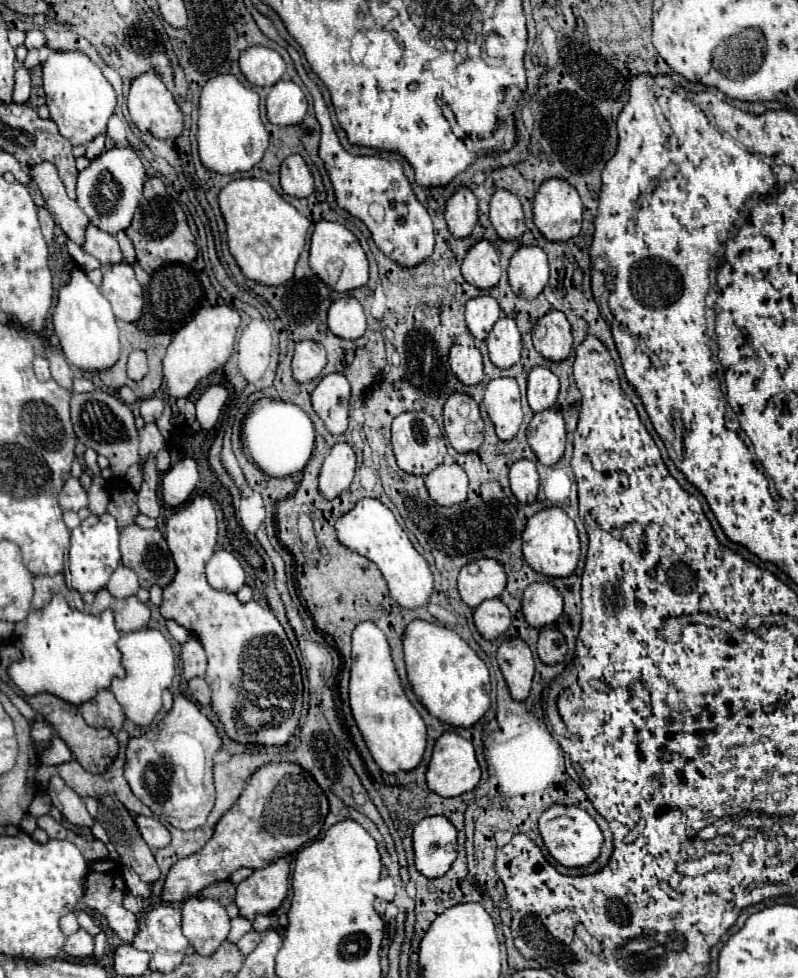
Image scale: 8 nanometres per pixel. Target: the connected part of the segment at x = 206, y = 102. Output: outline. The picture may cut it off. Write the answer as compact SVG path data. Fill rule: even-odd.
M218 74L204 84L200 94L198 152L206 168L218 174L246 172L262 160L268 140L270 136L260 118L260 96L256 90L244 86L234 74Z

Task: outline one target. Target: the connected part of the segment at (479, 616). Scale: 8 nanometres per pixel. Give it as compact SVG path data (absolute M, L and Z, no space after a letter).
M500 598L484 600L474 610L474 624L476 624L478 632L482 634L482 638L486 638L486 640L494 640L502 632L506 632L510 622L512 622L510 610L508 610L508 606L504 606L504 602Z

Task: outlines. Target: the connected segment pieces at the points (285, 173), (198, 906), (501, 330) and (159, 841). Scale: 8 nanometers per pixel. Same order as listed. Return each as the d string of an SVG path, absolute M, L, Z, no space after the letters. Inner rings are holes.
M292 154L282 162L280 184L288 196L296 198L306 198L314 192L314 176L300 154Z
M188 898L182 904L182 932L198 954L214 954L230 932L226 908L218 900Z
M500 316L486 338L486 346L494 366L498 368L514 366L520 360L522 350L522 336L516 322L510 320L508 316Z
M140 814L140 816L136 816L136 826L152 850L164 848L170 842L170 832L164 828L164 824L158 818Z

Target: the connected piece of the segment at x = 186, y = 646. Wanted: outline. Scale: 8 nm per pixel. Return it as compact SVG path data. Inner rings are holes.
M190 636L188 642L182 644L180 658L182 658L182 664L184 664L186 680L196 678L196 676L204 676L204 672L206 672L206 654L204 654L204 648L202 648L202 644L196 636Z

